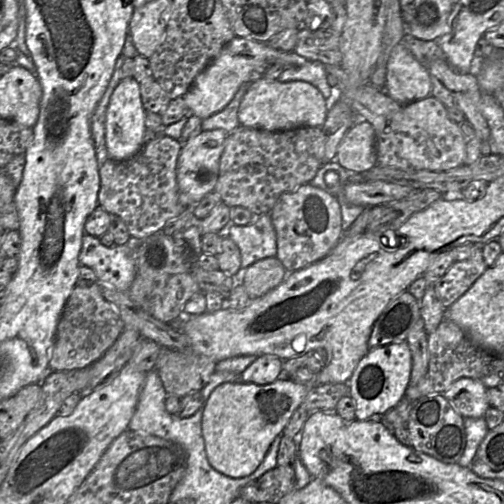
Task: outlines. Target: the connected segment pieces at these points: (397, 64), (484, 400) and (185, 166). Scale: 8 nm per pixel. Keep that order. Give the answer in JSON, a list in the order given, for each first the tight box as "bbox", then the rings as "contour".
[{"bbox":[385,42,431,105],"contour":[[[403,42],[397,44],[390,53],[385,92],[401,105],[431,94],[428,70],[414,58]]]},{"bbox":[442,378,490,418],"contour":[[[460,378],[453,382],[442,395],[463,418],[485,417],[490,407],[487,387],[475,379]]]},{"bbox":[176,129,228,207],"contour":[[[223,129],[201,131],[182,145],[177,160],[176,177],[181,202],[192,207],[208,193],[214,191],[219,178],[220,158],[228,133]]]}]

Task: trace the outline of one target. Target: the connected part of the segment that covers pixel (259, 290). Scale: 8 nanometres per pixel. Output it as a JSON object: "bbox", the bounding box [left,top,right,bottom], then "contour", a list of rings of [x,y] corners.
{"bbox":[242,257,287,300],"contour":[[[268,257],[247,267],[242,285],[250,300],[253,300],[277,287],[287,274],[287,270],[277,257]]]}

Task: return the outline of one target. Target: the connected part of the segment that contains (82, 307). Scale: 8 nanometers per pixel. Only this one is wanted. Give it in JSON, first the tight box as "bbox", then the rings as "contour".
{"bbox":[50,283,125,371],"contour":[[[98,283],[76,285],[57,326],[50,354],[51,371],[70,371],[92,365],[114,344],[125,329],[117,309],[105,299]]]}

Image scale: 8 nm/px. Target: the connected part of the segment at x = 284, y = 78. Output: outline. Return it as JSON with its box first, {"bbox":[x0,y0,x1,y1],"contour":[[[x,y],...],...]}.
{"bbox":[277,61,335,101],"contour":[[[305,61],[299,67],[285,68],[277,79],[280,82],[304,81],[315,86],[328,101],[335,98],[335,90],[327,82],[326,65],[319,61]]]}

